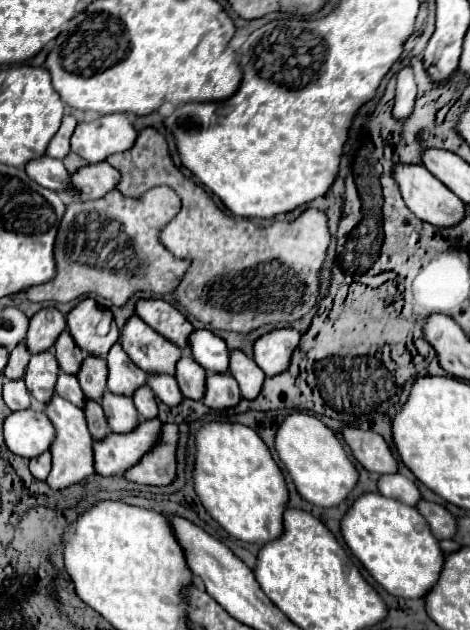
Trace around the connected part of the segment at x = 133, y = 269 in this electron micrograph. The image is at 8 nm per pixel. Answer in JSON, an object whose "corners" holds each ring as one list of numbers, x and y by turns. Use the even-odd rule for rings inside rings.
{"corners":[[157,186,141,200,111,190,99,200,71,202,55,240,57,274,51,282,27,288,27,298,31,302,69,302,83,294,99,294,115,306,123,306,133,292,151,290,155,294,169,294,179,284,189,264,165,250,157,232,179,212,179,208,181,200,169,186]]}

